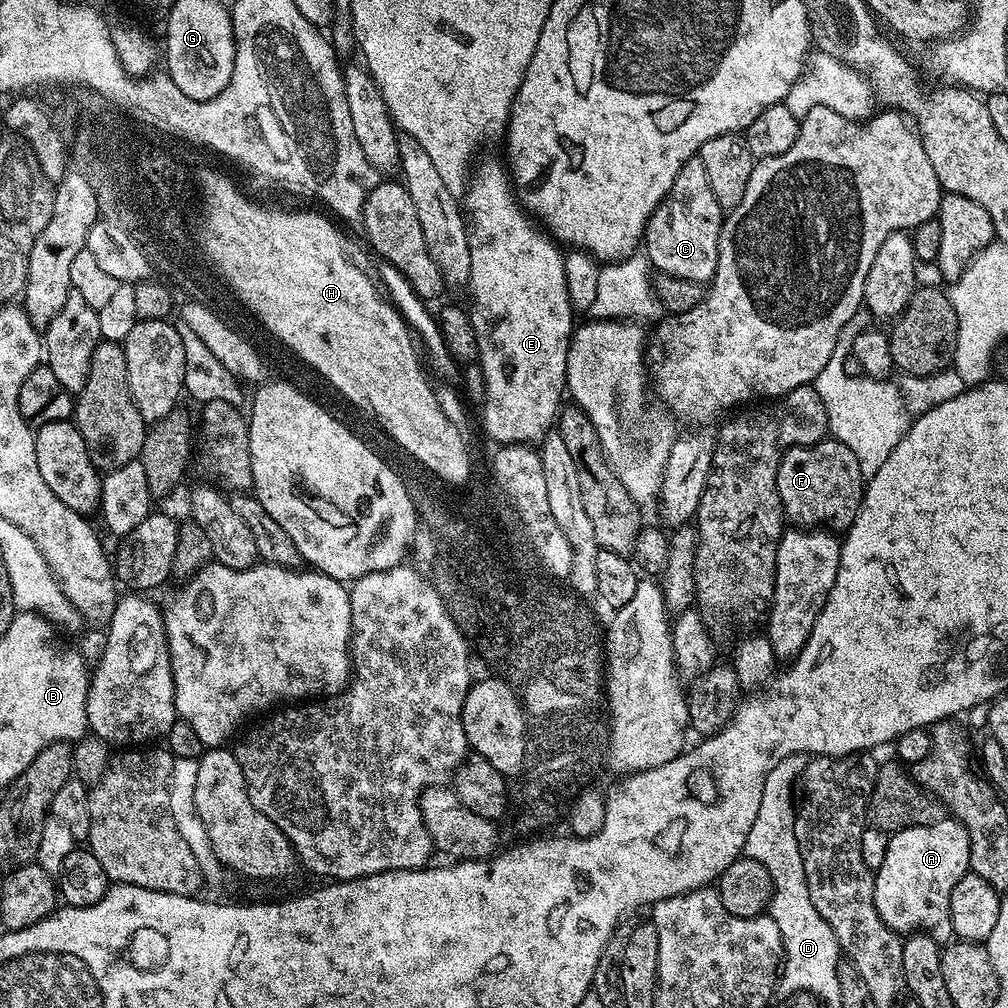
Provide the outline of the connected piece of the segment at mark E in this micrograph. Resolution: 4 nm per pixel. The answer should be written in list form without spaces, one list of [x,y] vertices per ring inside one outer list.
[[[484,160],[471,169],[464,186],[462,211],[470,242],[470,278],[466,288],[472,291],[470,311],[474,334],[478,334],[478,363],[486,378],[484,428],[500,446],[536,442],[553,427],[562,408],[560,399],[566,396],[566,358],[574,331],[574,309],[566,294],[565,253],[522,207],[509,169],[496,160]]]

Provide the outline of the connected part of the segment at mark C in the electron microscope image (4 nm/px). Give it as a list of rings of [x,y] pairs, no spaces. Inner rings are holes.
[[[699,155],[687,157],[678,170],[678,178],[674,178],[674,186],[670,186],[667,196],[661,199],[644,228],[642,248],[648,263],[665,276],[707,285],[718,266],[720,225],[724,218],[725,213],[718,206],[718,198],[714,198],[714,190],[710,190],[710,181]]]

